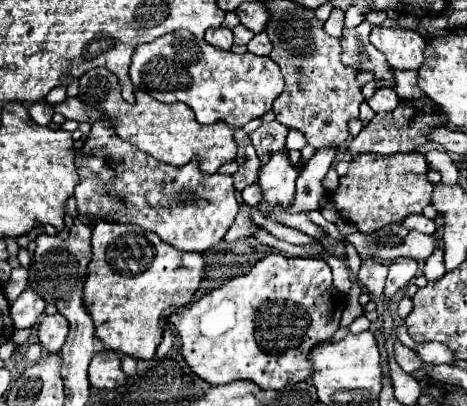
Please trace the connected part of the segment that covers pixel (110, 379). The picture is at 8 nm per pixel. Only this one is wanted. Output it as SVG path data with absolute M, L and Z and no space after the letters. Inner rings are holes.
M114 351L96 353L88 367L88 379L96 389L116 389L124 385L128 377L122 371L122 357Z

